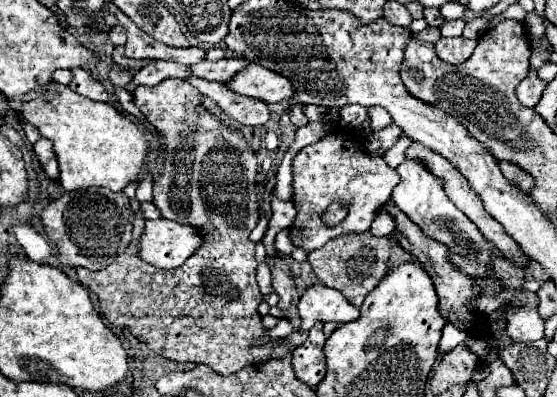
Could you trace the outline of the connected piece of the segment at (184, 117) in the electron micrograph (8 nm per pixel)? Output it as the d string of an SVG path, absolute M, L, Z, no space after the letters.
M166 78L160 86L140 86L134 90L134 104L146 120L154 124L168 148L162 174L154 182L154 204L164 218L198 220L198 226L206 232L206 240L200 250L194 252L180 268L162 270L146 264L138 256L136 242L132 242L128 250L108 268L96 272L76 268L76 274L80 284L98 296L100 312L110 320L110 324L116 328L130 328L130 332L136 334L138 340L146 342L152 352L176 362L206 364L218 374L230 376L248 364L268 362L272 352L282 344L282 338L256 344L258 338L268 334L262 326L262 316L256 310L258 300L262 300L262 292L256 284L258 262L254 260L254 242L248 238L260 220L256 202L256 156L238 130L224 126L218 118L208 114L206 108L202 108L202 98L204 96L182 78Z

